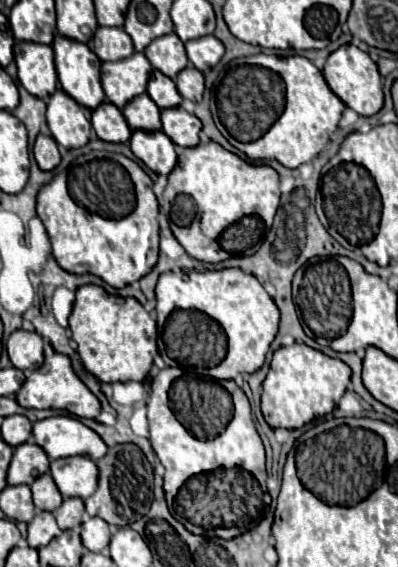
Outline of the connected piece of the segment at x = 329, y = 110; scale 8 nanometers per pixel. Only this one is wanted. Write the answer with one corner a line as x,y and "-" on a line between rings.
259,53
249,58
239,58
231,62
231,67
260,66
277,72
287,86
287,104
277,122
269,128
265,136
255,142
243,144
243,154
251,160
277,160
285,168
299,168
301,164
311,162
331,140
331,134
337,130
345,104
331,92
323,74
303,56
277,56

